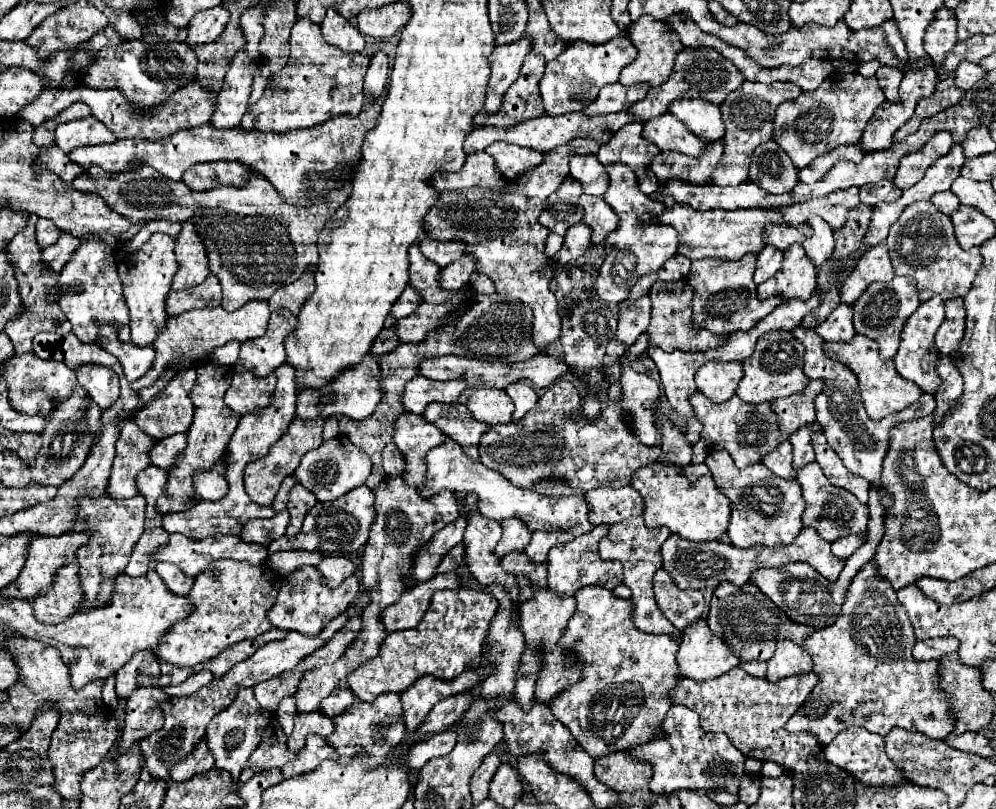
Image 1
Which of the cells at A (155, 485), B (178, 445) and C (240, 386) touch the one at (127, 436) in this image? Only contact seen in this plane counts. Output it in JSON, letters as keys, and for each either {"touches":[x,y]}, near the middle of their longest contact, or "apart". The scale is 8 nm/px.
{"A":{"touches":[137,475]},"B":{"touches":[149,453]},"C":"apart"}

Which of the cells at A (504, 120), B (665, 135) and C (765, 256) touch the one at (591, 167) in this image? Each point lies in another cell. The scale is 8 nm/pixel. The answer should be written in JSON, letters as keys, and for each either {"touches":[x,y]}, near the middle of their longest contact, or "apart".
{"A":"apart","B":"apart","C":"apart"}

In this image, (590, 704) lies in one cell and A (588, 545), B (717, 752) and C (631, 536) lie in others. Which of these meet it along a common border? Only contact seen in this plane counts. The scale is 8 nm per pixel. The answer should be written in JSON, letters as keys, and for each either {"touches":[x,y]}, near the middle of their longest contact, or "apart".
{"A":{"touches":[592,585]},"B":{"touches":[653,736]},"C":{"touches":[643,630]}}

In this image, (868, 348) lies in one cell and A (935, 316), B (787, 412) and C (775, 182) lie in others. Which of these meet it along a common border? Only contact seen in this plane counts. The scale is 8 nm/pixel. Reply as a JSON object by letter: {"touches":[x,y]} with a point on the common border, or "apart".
{"A":{"touches":[906,378]},"B":"apart","C":"apart"}

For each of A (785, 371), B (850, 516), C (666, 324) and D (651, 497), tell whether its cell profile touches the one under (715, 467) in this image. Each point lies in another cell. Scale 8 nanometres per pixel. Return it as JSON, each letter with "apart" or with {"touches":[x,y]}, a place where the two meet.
{"A":"apart","B":{"touches":[804,499]},"C":"apart","D":{"touches":[721,493]}}

